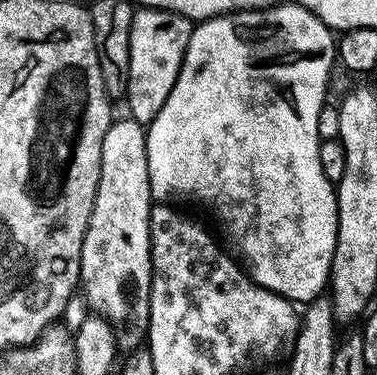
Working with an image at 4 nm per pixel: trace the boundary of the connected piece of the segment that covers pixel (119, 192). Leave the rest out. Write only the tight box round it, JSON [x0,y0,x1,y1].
[80,117,153,353]

